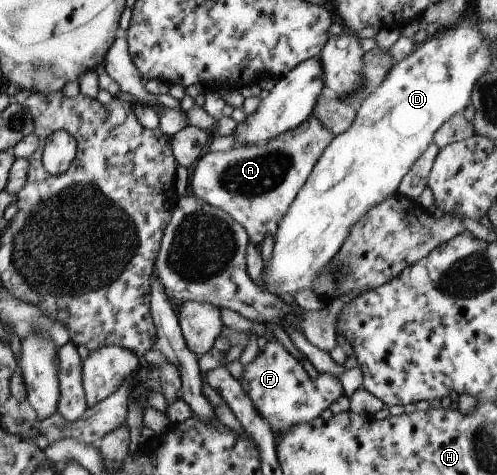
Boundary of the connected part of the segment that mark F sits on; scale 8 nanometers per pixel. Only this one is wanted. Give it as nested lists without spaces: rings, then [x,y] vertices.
[[[268,343],[248,365],[244,365],[238,381],[253,409],[269,426],[276,445],[278,436],[286,434],[298,423],[318,418],[324,409],[344,395],[336,376],[318,371],[316,377],[310,379],[301,363],[284,347],[268,347]]]

